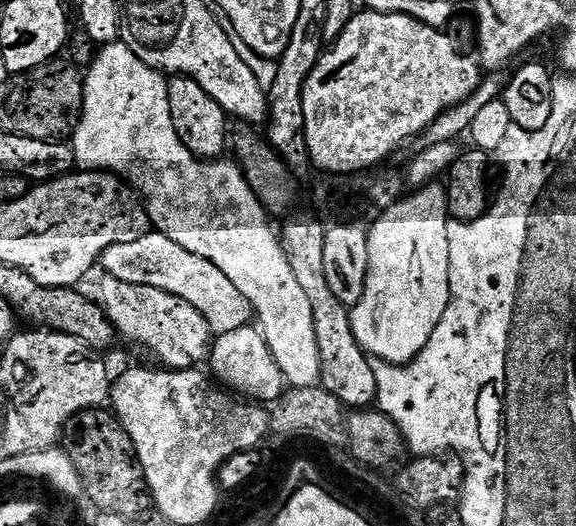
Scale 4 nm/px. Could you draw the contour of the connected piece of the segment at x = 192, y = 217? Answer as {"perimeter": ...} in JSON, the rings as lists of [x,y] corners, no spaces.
{"perimeter":[[[120,39],[112,41],[109,45],[100,46],[96,51],[98,52],[97,58],[90,63],[89,73],[87,69],[84,74],[85,102],[81,112],[81,122],[78,123],[77,130],[73,132],[71,138],[73,154],[78,166],[85,171],[104,171],[120,177],[143,198],[145,212],[149,214],[150,226],[156,232],[167,235],[167,239],[171,239],[171,243],[179,243],[179,247],[191,251],[191,255],[199,255],[199,259],[207,259],[211,263],[215,263],[215,267],[219,267],[219,271],[223,271],[223,275],[227,275],[227,279],[231,279],[231,283],[235,283],[237,290],[243,294],[243,299],[247,299],[247,303],[251,303],[256,324],[265,336],[267,347],[273,352],[275,363],[279,363],[279,371],[285,376],[286,382],[295,389],[314,388],[321,379],[321,364],[319,363],[319,343],[315,343],[315,323],[311,315],[311,303],[307,300],[307,294],[303,292],[303,287],[299,287],[299,282],[295,280],[295,271],[291,271],[291,263],[287,263],[287,255],[281,246],[278,230],[276,228],[273,230],[272,223],[274,224],[274,222],[271,220],[270,214],[266,213],[259,203],[255,191],[251,191],[247,179],[241,174],[240,165],[229,159],[202,161],[191,151],[187,151],[187,147],[183,147],[183,143],[175,131],[175,123],[171,119],[171,103],[167,99],[169,83],[166,74],[162,73],[160,69],[153,69],[147,63],[143,63],[143,59],[139,59],[139,55],[135,55],[135,51],[131,51],[131,47],[127,47]]]}

